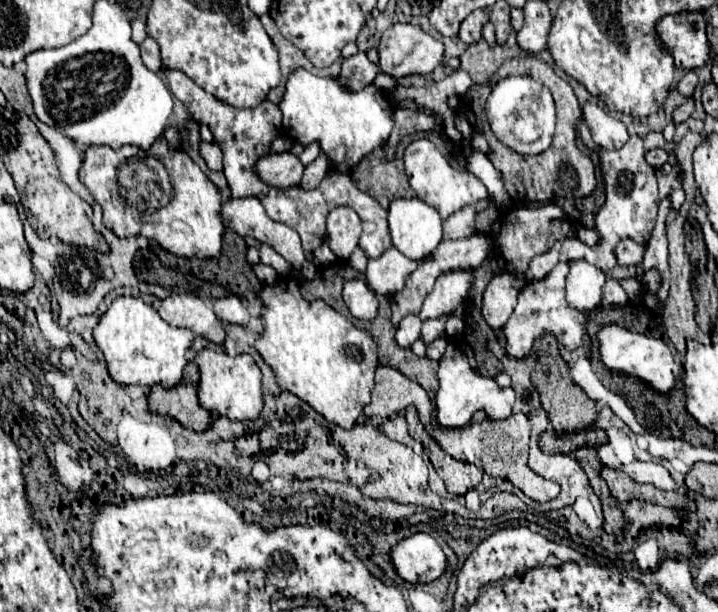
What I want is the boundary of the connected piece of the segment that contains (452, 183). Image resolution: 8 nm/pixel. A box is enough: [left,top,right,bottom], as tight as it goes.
[404,139,488,220]

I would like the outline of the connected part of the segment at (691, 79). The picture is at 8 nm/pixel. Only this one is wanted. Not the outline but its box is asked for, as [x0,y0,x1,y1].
[678,70,698,98]

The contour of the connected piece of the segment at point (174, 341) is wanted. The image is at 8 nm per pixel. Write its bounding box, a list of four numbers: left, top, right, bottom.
[94,296,194,388]

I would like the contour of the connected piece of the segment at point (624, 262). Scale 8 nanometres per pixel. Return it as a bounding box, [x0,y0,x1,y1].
[614,240,644,266]

